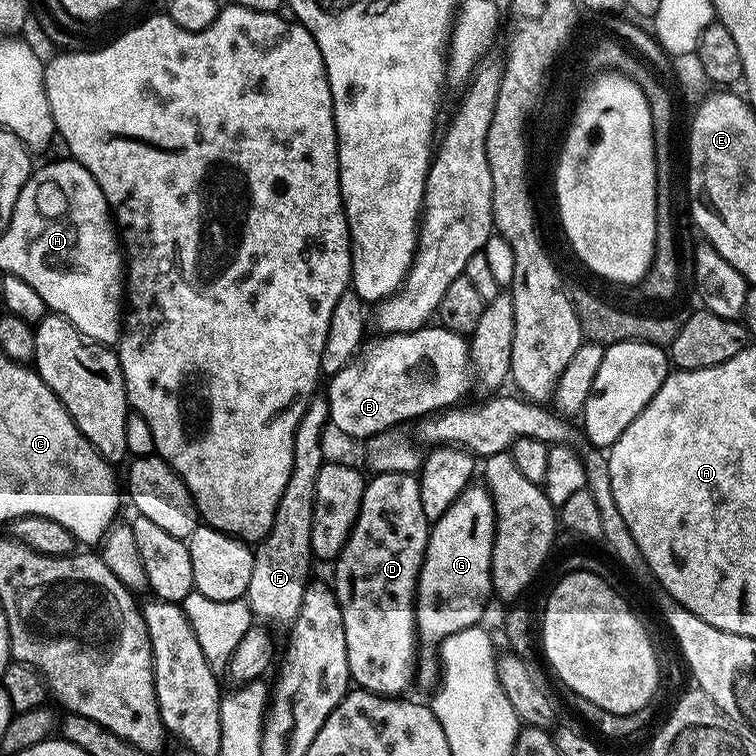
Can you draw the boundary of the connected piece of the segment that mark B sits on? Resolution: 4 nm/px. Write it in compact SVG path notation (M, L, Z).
M425 326L414 330L413 332L393 332L391 334L384 334L379 337L381 340L376 340L373 344L365 343L360 348L358 355L351 363L348 363L344 369L338 370L330 376L327 381L328 392L326 391L326 399L328 401L328 419L333 429L337 428L344 436L349 436L352 440L364 440L364 442L371 441L372 437L379 436L380 433L395 429L396 424L400 424L403 420L419 421L421 418L427 417L429 414L439 413L441 410L447 410L453 406L459 405L460 400L468 392L468 387L473 387L474 373L472 371L472 357L470 355L470 344L465 337L454 334L450 330L439 326Z

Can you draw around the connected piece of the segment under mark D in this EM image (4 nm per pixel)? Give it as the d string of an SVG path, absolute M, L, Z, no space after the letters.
M377 472L365 483L362 506L348 540L334 561L334 587L346 630L346 662L351 683L379 696L403 697L416 678L416 583L428 549L430 521L422 511L420 481L411 472Z

